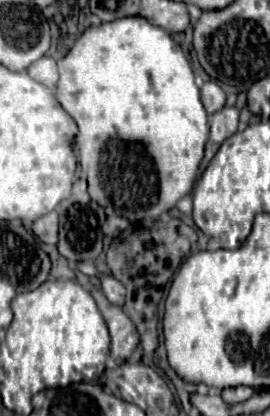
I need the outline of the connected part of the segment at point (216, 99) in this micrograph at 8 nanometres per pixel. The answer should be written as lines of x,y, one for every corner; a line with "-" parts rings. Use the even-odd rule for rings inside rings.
214,81
204,83
200,87
200,91
202,91
202,103
204,103
208,115
212,115
212,113
216,113
216,111
220,111
224,107
226,95
224,95
224,91

